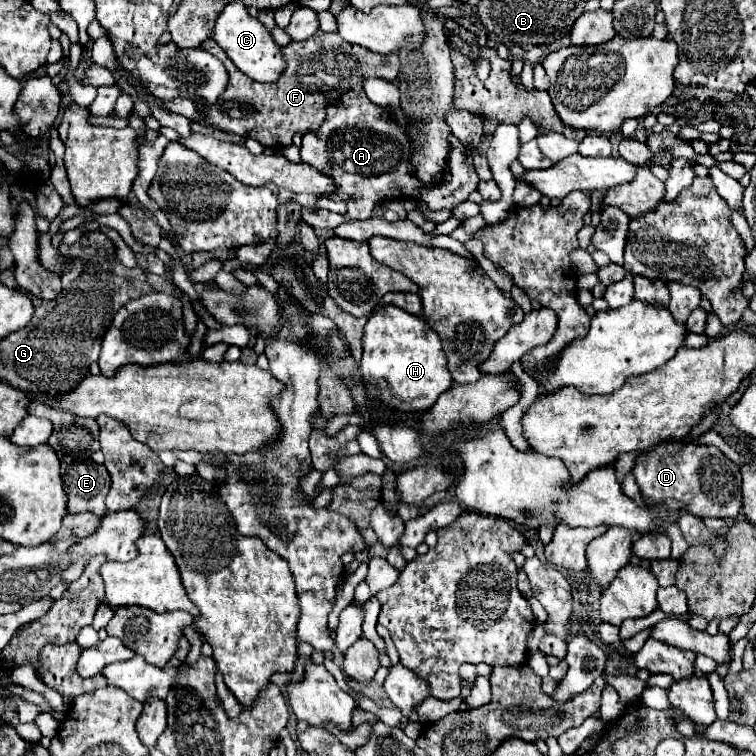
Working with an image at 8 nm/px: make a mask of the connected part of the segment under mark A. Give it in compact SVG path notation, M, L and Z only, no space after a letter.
M357 84L357 86L353 88L353 92L343 98L343 106L341 106L341 108L329 108L329 114L327 114L327 118L325 118L325 122L321 124L319 130L313 130L313 132L309 132L309 134L303 134L303 162L309 164L309 166L313 166L313 168L317 168L319 172L331 176L331 178L337 182L337 194L327 194L327 198L331 198L331 200L343 200L343 202L347 204L347 214L351 214L353 220L367 220L367 218L371 218L371 214L373 214L373 210L375 210L375 206L377 206L379 202L387 202L387 200L391 200L391 198L405 198L405 196L407 196L407 198L417 198L417 194L419 194L421 188L437 188L437 184L427 186L427 184L419 182L415 176L409 176L409 170L413 172L413 168L409 166L409 140L405 138L405 130L399 128L399 126L389 118L387 112L379 110L379 106L373 104L373 102L365 96L361 84Z

